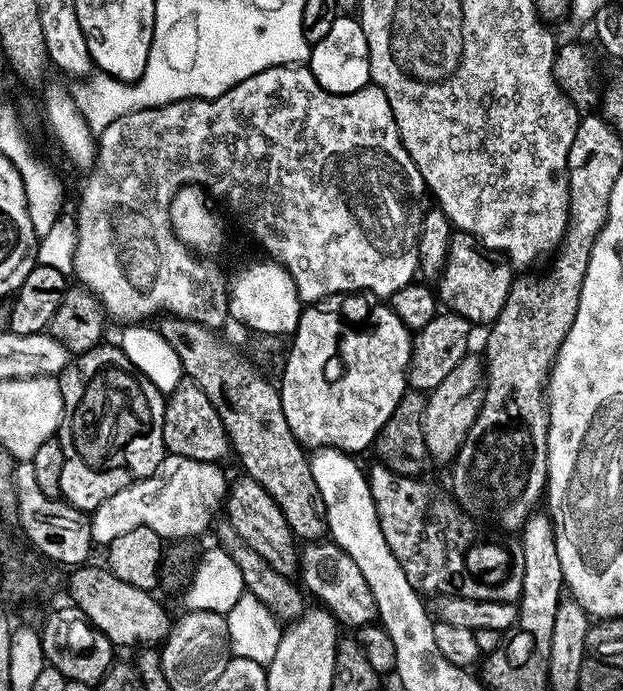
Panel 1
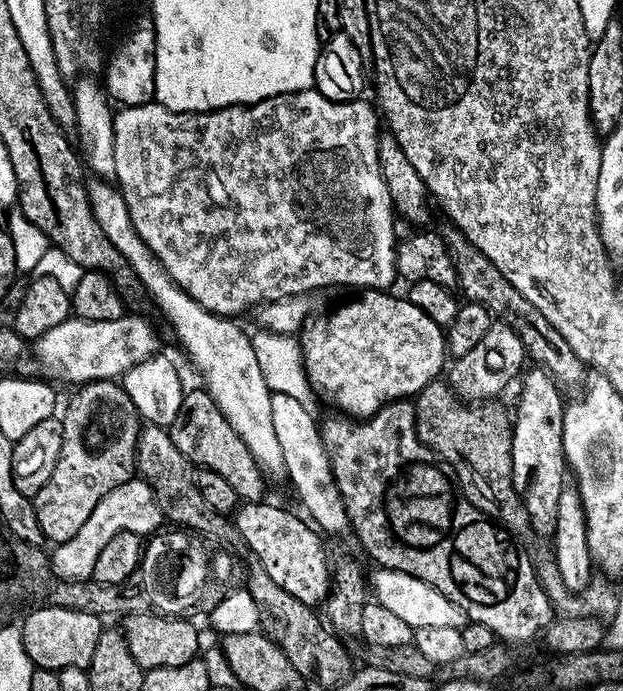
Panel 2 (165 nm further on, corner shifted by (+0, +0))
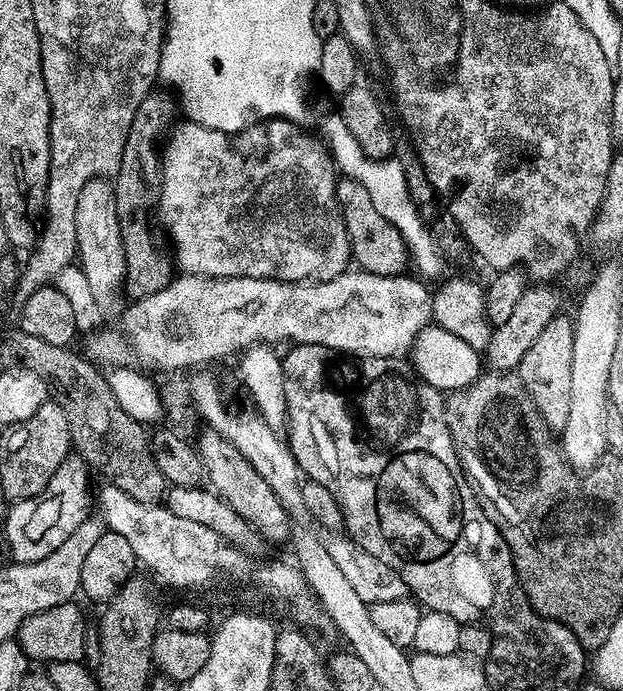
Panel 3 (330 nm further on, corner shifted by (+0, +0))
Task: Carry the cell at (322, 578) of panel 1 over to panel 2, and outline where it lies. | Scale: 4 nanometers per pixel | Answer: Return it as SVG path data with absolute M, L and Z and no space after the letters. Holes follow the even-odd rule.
M244 502L234 513L236 535L253 552L255 563L260 564L286 594L294 594L304 604L320 606L327 601L332 586L332 569L329 565L329 555L325 541L320 541L321 533L303 515L295 516L284 508L269 502Z

